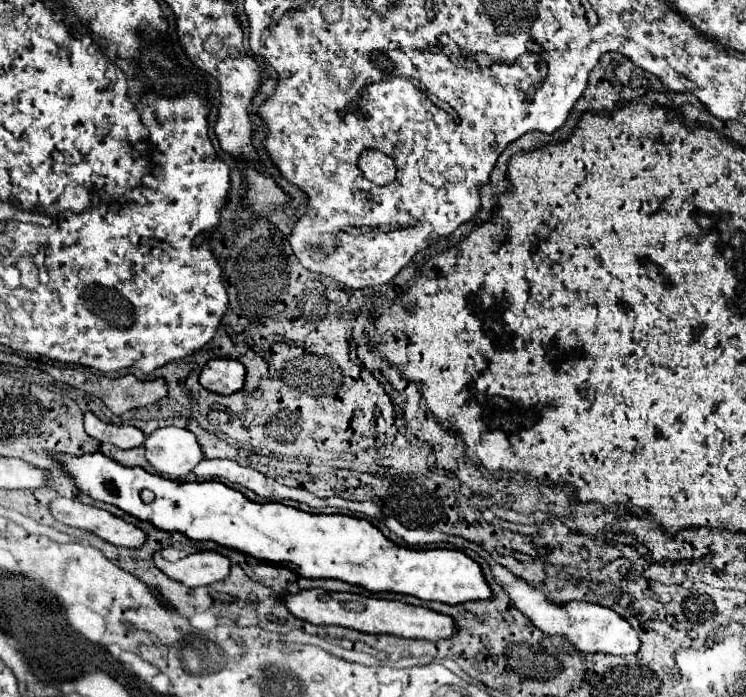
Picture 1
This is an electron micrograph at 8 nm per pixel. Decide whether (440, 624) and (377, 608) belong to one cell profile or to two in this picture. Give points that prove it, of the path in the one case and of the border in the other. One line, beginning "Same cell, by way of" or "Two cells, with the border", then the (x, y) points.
Same cell, by way of (408, 617)

